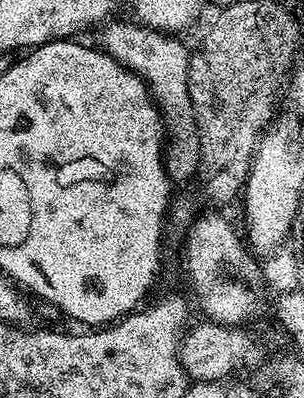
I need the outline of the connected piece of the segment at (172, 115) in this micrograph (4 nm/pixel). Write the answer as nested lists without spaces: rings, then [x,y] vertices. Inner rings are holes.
[[[112,18],[99,29],[99,47],[107,52],[110,58],[114,58],[124,68],[128,68],[136,76],[141,76],[144,83],[148,85],[148,91],[152,93],[157,108],[160,109],[165,121],[166,132],[170,139],[167,141],[164,150],[164,168],[167,169],[169,177],[173,181],[188,180],[197,175],[200,166],[200,147],[196,137],[196,119],[192,113],[192,103],[190,102],[190,90],[188,89],[188,57],[190,55],[189,45],[184,45],[183,39],[175,35],[159,32],[153,28],[147,28],[145,24],[137,22],[135,19],[116,20]]]

